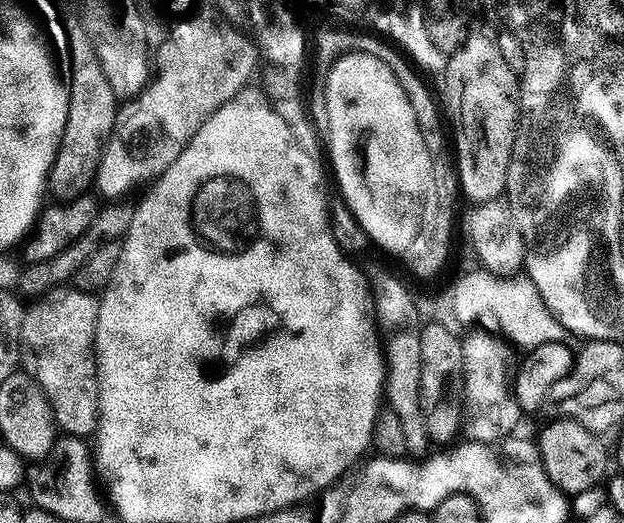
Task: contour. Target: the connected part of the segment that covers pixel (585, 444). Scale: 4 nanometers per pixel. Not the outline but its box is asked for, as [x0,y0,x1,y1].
[537,417,608,495]

